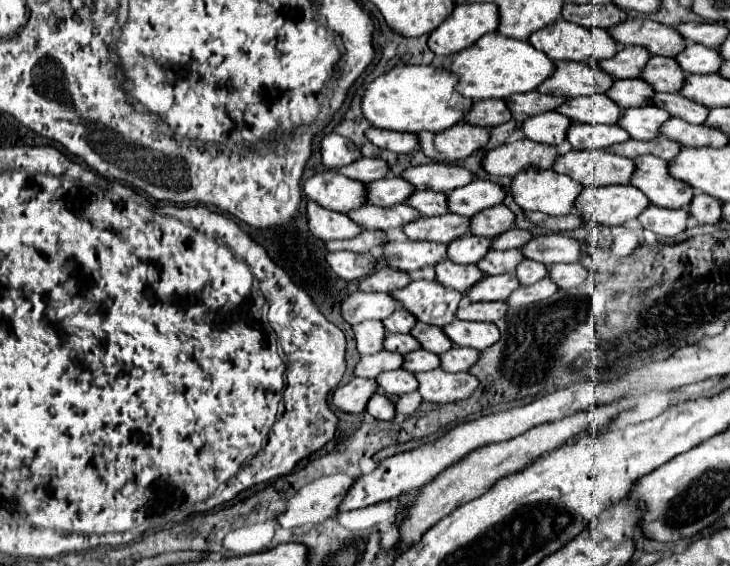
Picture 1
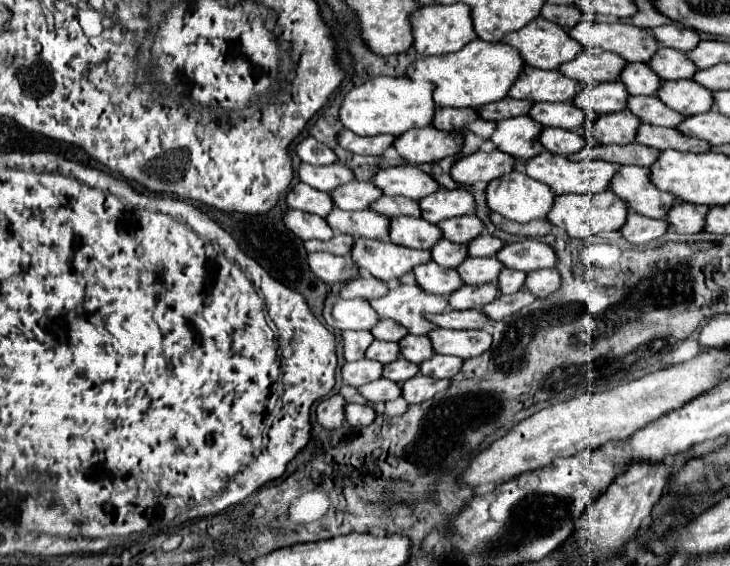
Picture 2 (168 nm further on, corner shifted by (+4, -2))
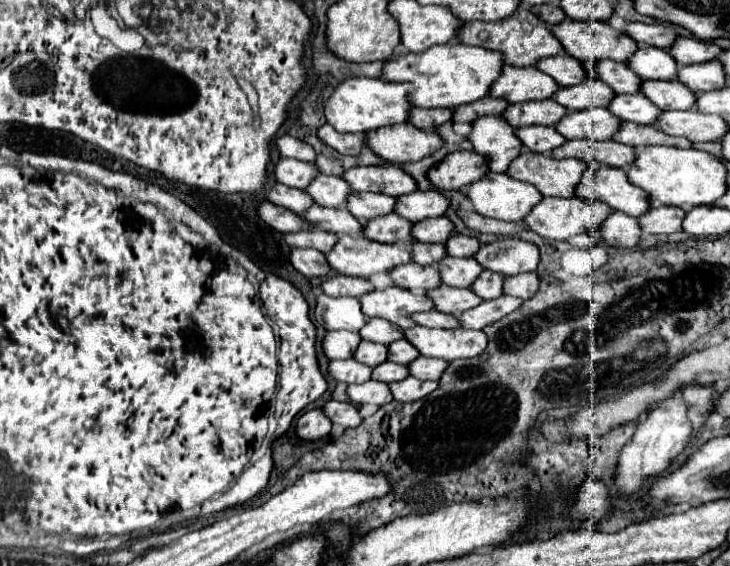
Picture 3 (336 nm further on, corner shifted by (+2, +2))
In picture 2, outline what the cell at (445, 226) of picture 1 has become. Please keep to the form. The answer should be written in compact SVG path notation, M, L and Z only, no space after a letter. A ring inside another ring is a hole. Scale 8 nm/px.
M396 217L390 219L390 241L412 249L428 249L436 241L440 241L440 231L436 225L428 223L420 217ZM416 243L432 243L432 245L416 245Z

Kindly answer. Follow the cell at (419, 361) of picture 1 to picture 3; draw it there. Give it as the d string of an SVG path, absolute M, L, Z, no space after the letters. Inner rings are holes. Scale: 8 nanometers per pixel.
M382 363L378 367L374 367L374 373L372 373L372 379L376 381L384 381L384 383L394 383L394 381L400 381L400 379L406 379L410 375L408 371L408 365L400 365L400 363Z

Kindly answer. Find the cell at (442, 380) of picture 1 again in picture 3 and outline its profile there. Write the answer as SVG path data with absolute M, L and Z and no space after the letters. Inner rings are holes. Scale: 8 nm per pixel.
M406 377L398 383L390 383L390 391L396 401L400 403L412 403L426 395L430 395L438 387L438 381L420 381L414 377Z

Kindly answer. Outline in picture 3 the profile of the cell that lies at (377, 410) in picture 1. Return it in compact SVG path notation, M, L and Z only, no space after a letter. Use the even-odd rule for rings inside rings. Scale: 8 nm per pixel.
M328 401L324 405L326 415L332 419L332 423L338 423L342 427L358 427L362 423L362 415L356 405L342 403L342 401Z

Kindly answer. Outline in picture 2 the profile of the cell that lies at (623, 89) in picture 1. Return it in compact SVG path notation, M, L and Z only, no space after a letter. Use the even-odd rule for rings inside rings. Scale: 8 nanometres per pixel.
M608 81L582 89L580 93L576 93L572 103L588 113L602 115L602 113L624 111L626 101L628 101L628 93L624 91L624 85L620 81L612 81L612 83Z

